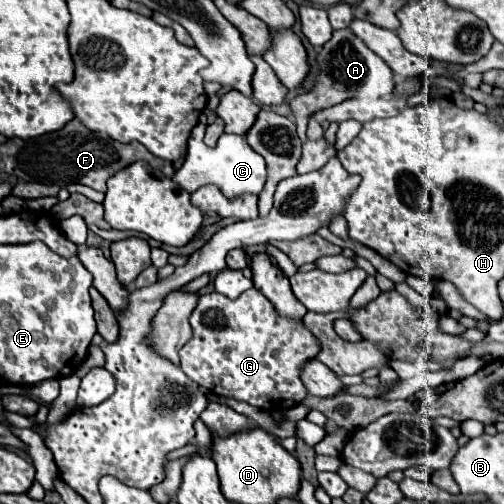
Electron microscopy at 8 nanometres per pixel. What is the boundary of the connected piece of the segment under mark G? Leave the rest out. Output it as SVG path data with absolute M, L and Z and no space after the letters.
M249 289L237 299L229 299L217 291L201 295L193 315L189 317L189 323L193 329L193 337L179 351L181 369L201 387L219 397L233 397L269 413L287 411L287 407L295 407L305 397L309 397L309 391L301 381L301 369L307 361L317 357L317 353L321 351L321 343L305 327L303 321L279 315L273 303L257 289Z

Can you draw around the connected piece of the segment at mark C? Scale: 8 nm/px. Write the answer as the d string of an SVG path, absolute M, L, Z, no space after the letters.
M200 122L192 129L187 159L181 165L181 169L175 171L173 181L183 189L187 189L189 193L197 191L203 185L213 183L213 185L219 185L227 197L237 197L241 193L259 195L267 179L265 159L259 153L255 153L241 135L221 135L217 141L217 147L211 149L203 142L205 129L206 125Z

